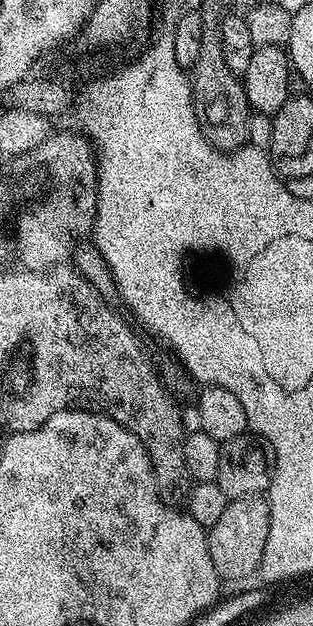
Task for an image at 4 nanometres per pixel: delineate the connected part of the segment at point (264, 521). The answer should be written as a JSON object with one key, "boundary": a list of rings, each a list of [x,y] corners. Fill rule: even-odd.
{"boundary":[[[264,496],[235,497],[230,500],[227,511],[215,522],[215,527],[207,530],[209,535],[209,550],[211,563],[215,563],[215,571],[226,582],[241,581],[244,577],[254,576],[259,563],[263,559],[263,547],[267,547],[267,535],[271,531],[271,511],[269,502]]]}

